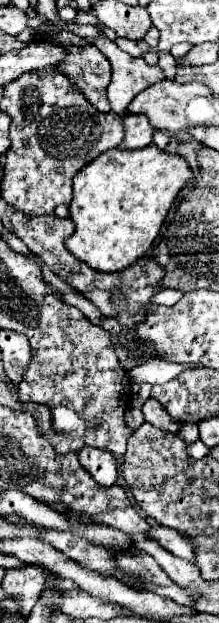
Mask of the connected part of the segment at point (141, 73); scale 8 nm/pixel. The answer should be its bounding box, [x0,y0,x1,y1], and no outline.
[68,24,164,116]

